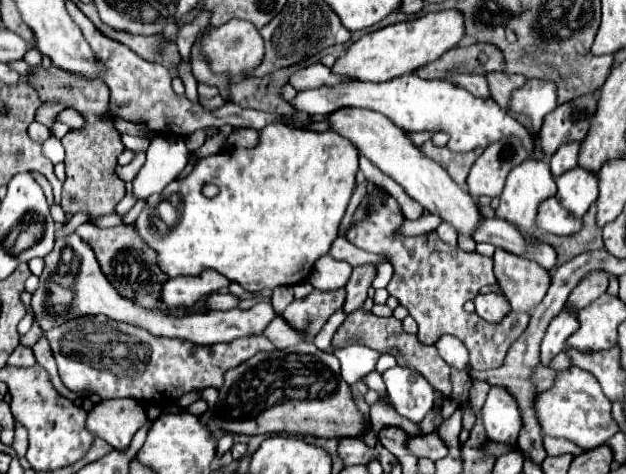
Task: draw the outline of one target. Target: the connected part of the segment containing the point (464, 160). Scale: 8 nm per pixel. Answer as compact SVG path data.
M431 140L427 144L421 146L421 152L429 158L433 158L437 164L441 164L449 174L457 174L457 184L463 186L465 180L467 180L467 174L473 166L473 162L481 156L483 148L475 148L475 150L469 150L469 152L451 152L447 146L439 148L435 146Z

